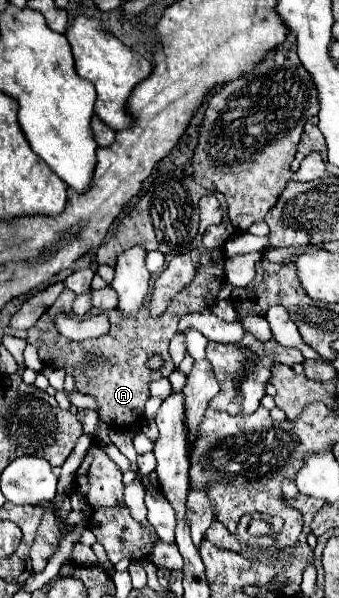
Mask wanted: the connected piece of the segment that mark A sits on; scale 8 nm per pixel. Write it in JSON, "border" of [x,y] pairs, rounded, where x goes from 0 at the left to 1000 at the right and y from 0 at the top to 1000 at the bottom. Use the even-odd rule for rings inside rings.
{"border":[[[587,408],[587,445],[575,455],[575,465],[563,475],[552,475],[504,505],[499,515],[475,528],[440,528],[440,512],[422,512],[404,525],[392,528],[363,528],[351,518],[322,518],[322,538],[327,552],[310,562],[245,569],[245,572],[215,572],[192,565],[168,545],[162,535],[127,535],[86,548],[80,555],[80,572],[103,575],[115,582],[115,595],[133,609],[186,615],[198,625],[221,632],[221,649],[268,659],[286,666],[298,679],[298,699],[327,712],[327,716],[392,716],[428,702],[422,696],[422,679],[440,666],[440,639],[466,635],[481,629],[499,629],[516,614],[496,589],[499,572],[522,555],[522,538],[540,525],[552,522],[581,522],[563,515],[617,515],[640,488],[652,482],[652,472],[664,472],[664,455],[634,455],[628,452],[628,421],[599,415]],[[445,532],[445,538],[440,538]],[[469,592],[481,599],[484,610],[475,619],[440,622],[434,617],[434,599]],[[425,607],[425,615],[416,615]]]}

